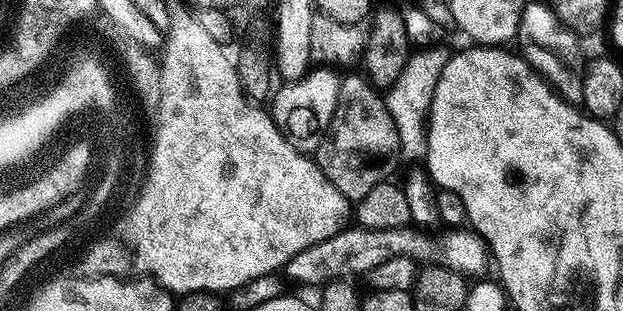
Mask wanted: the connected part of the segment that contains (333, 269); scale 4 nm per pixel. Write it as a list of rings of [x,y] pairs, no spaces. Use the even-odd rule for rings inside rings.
[[[345,227],[334,234],[330,239],[314,243],[306,247],[306,251],[298,251],[292,259],[284,264],[282,273],[285,278],[297,281],[300,285],[323,286],[335,279],[357,279],[371,274],[378,263],[386,263],[394,255],[423,258],[424,248],[428,241],[423,237],[421,230],[416,227],[402,229],[362,229],[359,227]]]

